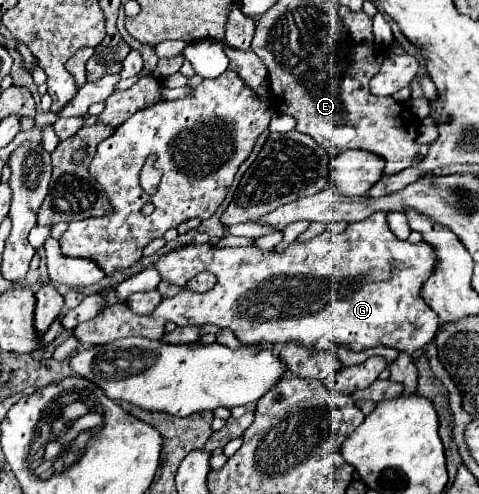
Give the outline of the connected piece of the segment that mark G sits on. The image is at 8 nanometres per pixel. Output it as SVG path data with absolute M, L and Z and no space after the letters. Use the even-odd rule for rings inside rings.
M374 212L366 220L348 224L342 234L330 234L324 230L316 238L296 244L292 242L288 250L282 254L272 250L262 250L256 246L244 246L244 248L210 248L210 244L202 246L184 246L180 250L172 250L154 264L154 268L160 272L162 280L168 280L172 284L182 286L182 290L172 296L164 298L154 314L150 316L138 316L125 303L117 303L114 306L106 306L98 316L94 316L88 322L78 324L74 328L74 336L80 342L86 344L106 344L114 342L118 338L126 336L144 336L144 338L162 338L164 336L164 324L170 320L176 326L202 326L202 324L216 324L220 328L228 328L234 332L234 336L240 340L240 344L288 344L296 342L312 350L330 350L336 348L350 348L352 352L362 352L366 348L374 348L376 338L396 338L398 342L390 342L398 352L412 354L416 350L426 348L438 328L440 320L438 314L422 300L418 298L418 290L422 286L422 280L430 276L434 270L434 250L426 246L424 242L410 244L406 240L398 240L386 222L386 212ZM210 270L218 282L208 292L192 292L184 286L188 280L192 280L198 272ZM402 338L408 340L408 348Z

